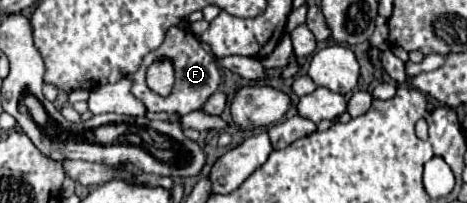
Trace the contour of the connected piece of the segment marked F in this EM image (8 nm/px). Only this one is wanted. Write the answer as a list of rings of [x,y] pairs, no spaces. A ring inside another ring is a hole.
[[[173,26],[173,28],[167,30],[163,44],[161,44],[157,50],[153,50],[153,52],[149,52],[149,54],[145,56],[141,68],[139,68],[131,78],[133,78],[133,82],[135,82],[133,88],[131,88],[131,94],[133,94],[139,102],[143,102],[143,106],[145,106],[149,112],[167,112],[167,114],[177,112],[177,114],[181,114],[181,116],[183,116],[183,114],[189,114],[189,112],[193,112],[193,110],[199,110],[199,108],[205,104],[205,100],[207,100],[207,98],[219,88],[219,84],[223,82],[223,74],[221,74],[221,70],[219,70],[215,58],[213,58],[211,54],[207,54],[207,52],[201,48],[201,44],[199,44],[199,40],[195,38],[193,32],[189,32],[189,30],[179,30],[177,26]],[[161,56],[165,56],[167,60],[171,60],[173,70],[175,70],[175,84],[173,84],[173,90],[171,90],[169,98],[153,98],[153,90],[149,90],[149,86],[145,84],[145,72],[147,72],[147,68],[151,66],[153,60],[157,60],[157,58],[161,58]]]

